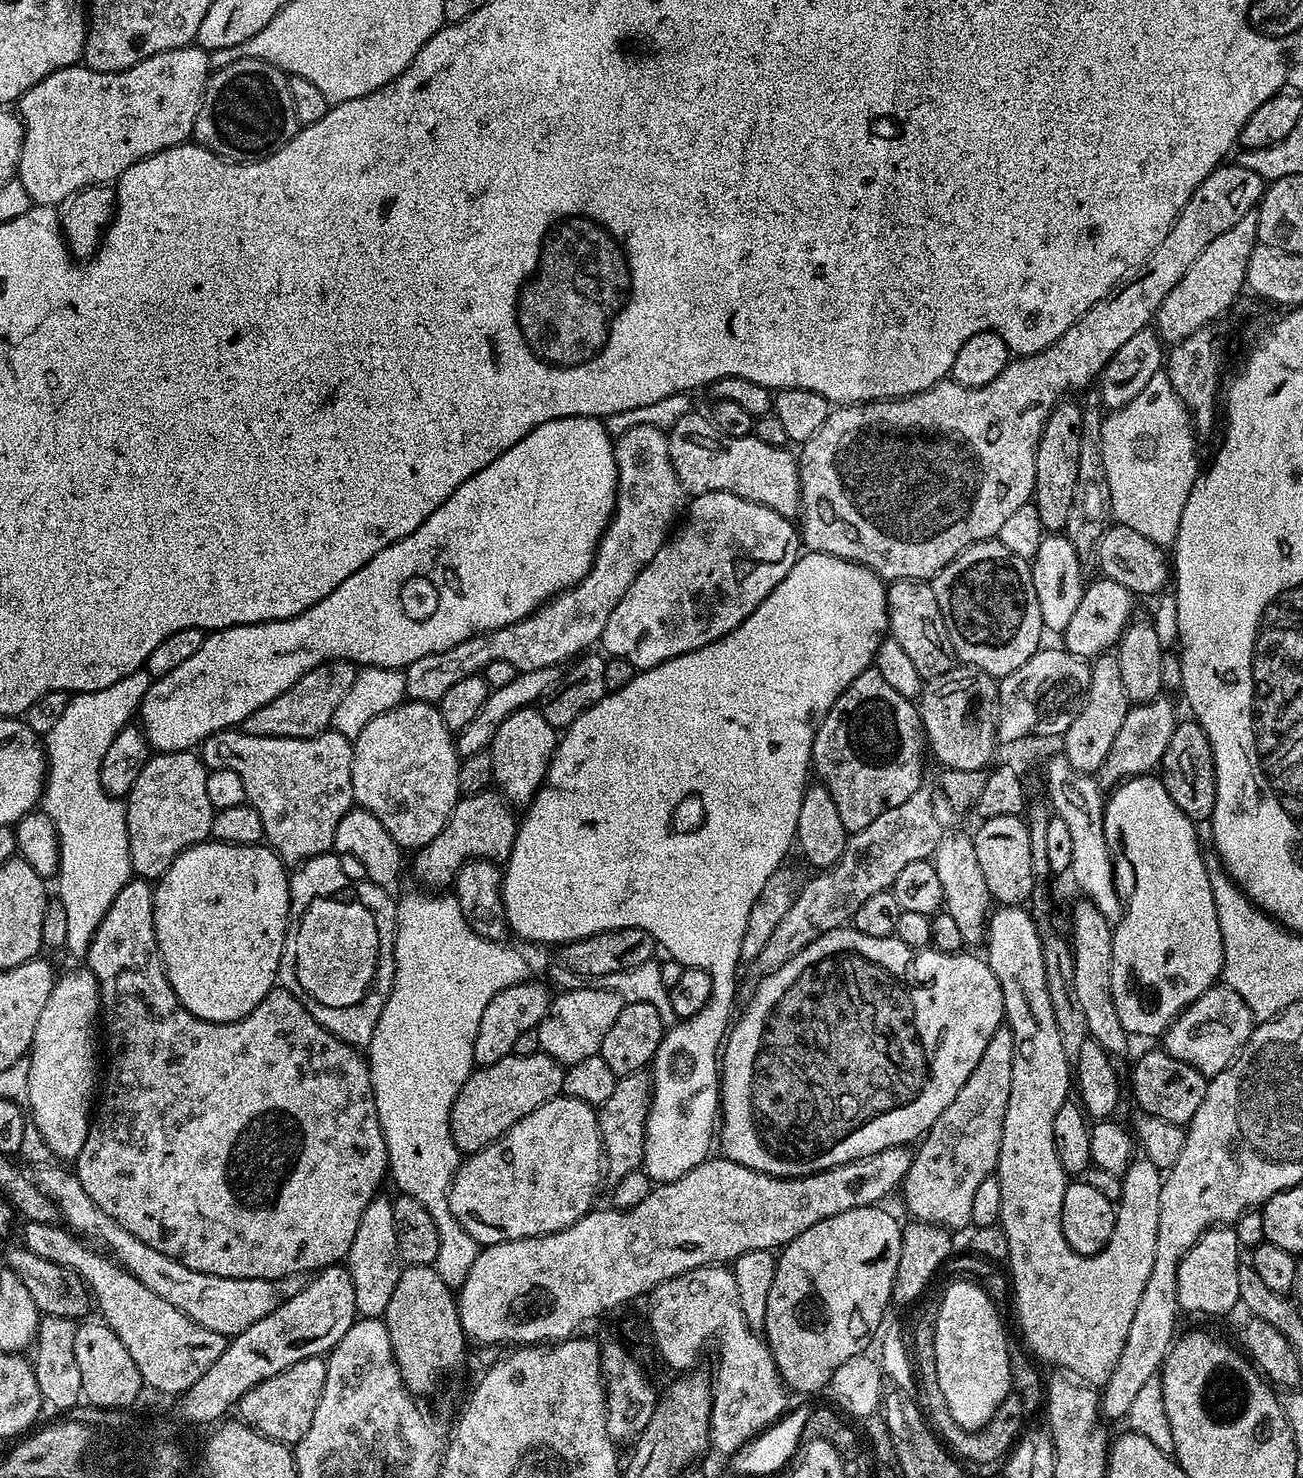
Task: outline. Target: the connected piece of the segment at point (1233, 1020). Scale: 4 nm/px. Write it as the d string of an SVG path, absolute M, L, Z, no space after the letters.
M1215 984L1177 1016L1176 1022L1163 1034L1162 1048L1179 1061L1194 1066L1204 1077L1211 1078L1228 1068L1255 1025L1255 1017L1246 1002L1234 990Z

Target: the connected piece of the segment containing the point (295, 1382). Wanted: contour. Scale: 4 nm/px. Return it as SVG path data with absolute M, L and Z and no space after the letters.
M311 1356L302 1362L294 1362L294 1366L282 1370L282 1374L274 1374L274 1378L266 1378L266 1382L254 1386L254 1390L240 1399L239 1419L271 1440L279 1440L289 1446L295 1445L302 1434L310 1430L310 1422L314 1419L314 1410L318 1410L318 1398L325 1382L324 1356Z

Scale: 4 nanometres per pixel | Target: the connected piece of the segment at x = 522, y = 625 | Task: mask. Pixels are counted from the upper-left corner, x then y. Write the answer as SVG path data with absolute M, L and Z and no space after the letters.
M634 426L626 430L626 434L615 437L614 451L618 477L616 508L612 512L612 519L608 521L608 529L600 539L600 545L596 547L596 557L586 578L579 580L572 588L559 592L551 600L541 604L535 612L510 626L502 626L493 632L472 636L466 642L458 642L458 646L450 650L426 654L426 658L418 658L418 662L409 664L403 669L407 699L439 705L442 694L446 694L446 690L450 690L454 682L462 682L462 678L477 675L490 662L504 659L510 662L510 666L516 668L517 673L554 668L563 665L563 660L571 661L579 657L585 650L591 649L588 647L592 643L595 645L599 641L601 634L606 630L610 614L614 614L614 606L622 602L622 594L630 590L630 582L634 582L634 578L638 578L641 570L652 561L654 554L658 554L658 550L673 531L678 517L686 508L686 493L678 482L678 474L674 474L674 466L670 462L668 437L661 429L654 426Z

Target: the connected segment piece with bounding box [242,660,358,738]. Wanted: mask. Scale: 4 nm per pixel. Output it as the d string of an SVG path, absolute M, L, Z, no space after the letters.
M327 660L302 678L298 678L298 682L290 686L290 690L266 702L266 706L258 706L254 714L245 718L243 731L249 732L251 736L274 738L310 738L320 732L329 731L334 710L338 710L350 686L354 686L357 671L357 665L350 660Z

